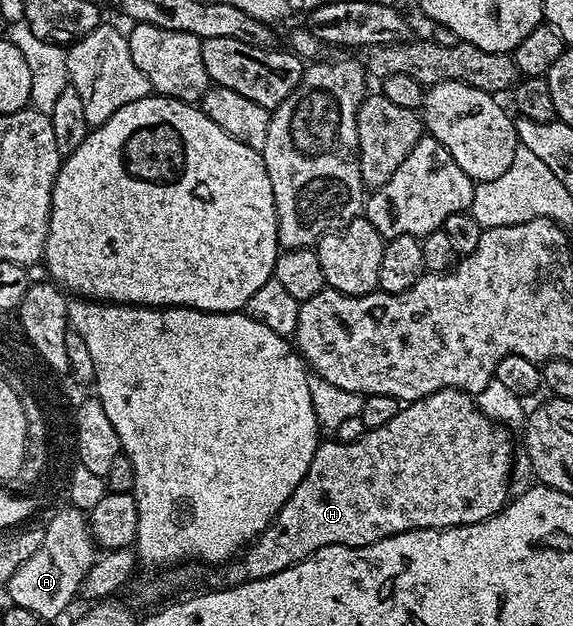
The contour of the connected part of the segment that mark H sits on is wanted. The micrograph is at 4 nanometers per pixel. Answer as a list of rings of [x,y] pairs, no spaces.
[[[449,387],[417,399],[415,403],[399,406],[392,421],[369,428],[356,441],[319,442],[308,473],[304,473],[300,485],[296,485],[292,497],[288,497],[272,522],[241,554],[217,568],[218,579],[222,582],[219,584],[227,588],[267,579],[272,573],[280,573],[328,545],[363,547],[405,531],[463,527],[492,517],[506,506],[511,494],[514,443],[509,434],[503,424],[491,421],[478,408],[475,396],[469,391]]]

